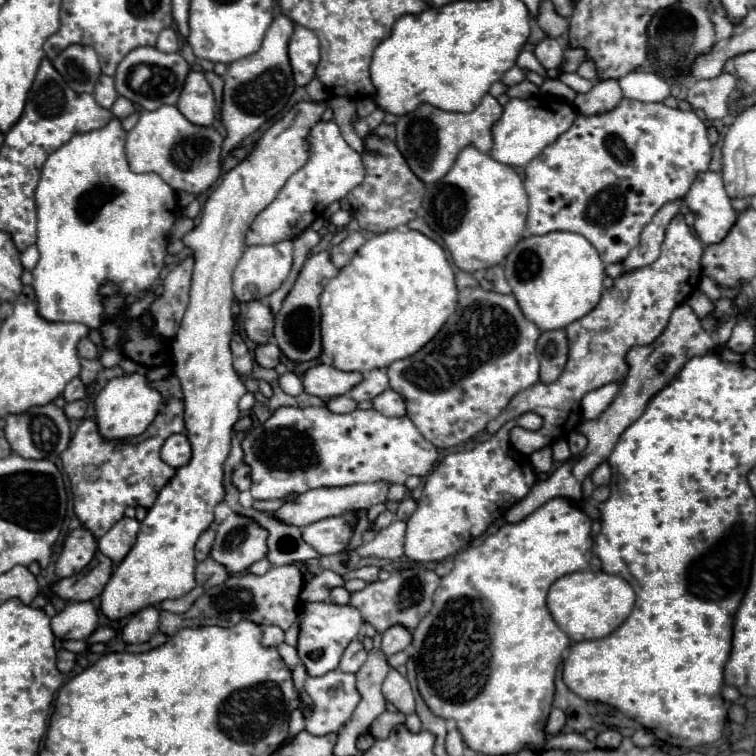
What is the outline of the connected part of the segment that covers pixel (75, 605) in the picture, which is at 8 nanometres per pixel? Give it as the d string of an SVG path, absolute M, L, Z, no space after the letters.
M72 602L52 618L52 630L62 640L84 640L98 628L94 602Z

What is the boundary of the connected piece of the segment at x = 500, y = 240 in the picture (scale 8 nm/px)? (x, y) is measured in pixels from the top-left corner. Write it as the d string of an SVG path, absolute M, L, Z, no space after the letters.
M466 146L458 154L452 170L442 180L428 186L420 214L430 228L440 234L454 264L460 270L476 272L500 264L522 240L528 214L528 194L522 178L512 166L500 164L474 146Z

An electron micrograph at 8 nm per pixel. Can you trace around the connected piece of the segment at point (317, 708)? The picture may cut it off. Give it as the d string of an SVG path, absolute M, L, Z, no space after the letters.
M332 670L332 672L318 676L318 678L308 676L306 684L304 684L304 692L314 702L314 714L306 720L306 732L310 732L314 736L326 736L332 732L340 732L360 702L354 674L346 674L340 670Z

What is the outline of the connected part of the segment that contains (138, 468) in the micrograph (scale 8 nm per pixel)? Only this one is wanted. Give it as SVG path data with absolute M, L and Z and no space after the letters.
M178 398L168 400L144 434L128 440L106 440L100 436L96 420L82 420L68 448L60 456L64 472L70 478L74 512L82 526L100 538L112 528L112 524L116 524L116 520L124 518L126 506L152 508L158 492L176 474L172 466L162 462L160 448L168 436L184 430L184 402Z

